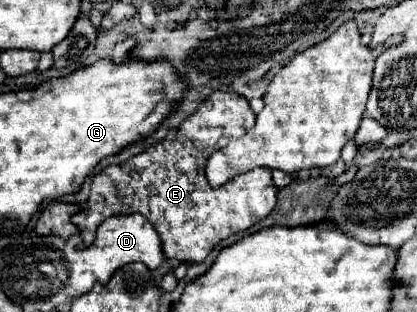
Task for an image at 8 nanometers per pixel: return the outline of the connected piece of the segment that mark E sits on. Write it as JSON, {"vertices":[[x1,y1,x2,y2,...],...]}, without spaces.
{"vertices":[[213,92,211,98,207,98,195,114,191,114,175,132,175,138,167,138,155,146,149,146,145,152,129,158,129,162,119,164,119,166,109,166,101,174,93,178,91,184,91,194,87,200,87,210,85,210,85,230,83,236,85,240,91,240,95,236,97,226,101,224,101,210,115,210,115,214,143,214,153,228,157,230,163,246,165,258,175,258,185,264,201,264,207,254,225,238,247,230,255,222,263,220,265,216,271,214,275,208,277,200,277,188,271,180,271,170,269,168,255,168,247,174,241,174,239,178,229,180,221,188,211,188,205,180,205,162,207,158,227,146,231,138,243,136,251,126,255,124,255,114,249,108,249,102,243,96,231,94,231,92]]}

